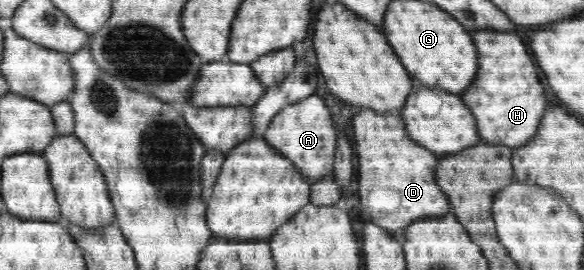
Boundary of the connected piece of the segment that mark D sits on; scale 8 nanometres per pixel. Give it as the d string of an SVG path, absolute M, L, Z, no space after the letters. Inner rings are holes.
M363 108L353 118L349 125L353 126L353 140L359 157L359 199L365 210L371 214L371 223L389 230L399 236L403 230L409 228L418 220L433 220L445 217L452 210L449 198L444 194L437 182L437 166L441 156L419 145L409 137L405 130L404 119L397 113L377 113L374 110Z

